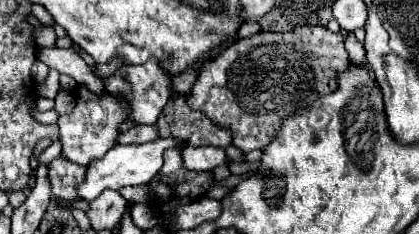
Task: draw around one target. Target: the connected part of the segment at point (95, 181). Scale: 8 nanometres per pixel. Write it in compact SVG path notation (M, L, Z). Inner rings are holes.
M158 137L158 139L154 139L150 143L142 143L142 145L116 145L116 147L112 147L104 157L90 161L86 179L76 185L78 199L92 201L106 189L118 191L118 189L128 187L128 185L144 185L144 183L148 183L160 171L164 151L168 147L174 147L174 145L182 145L182 141L178 141L174 137L168 137L168 139Z

